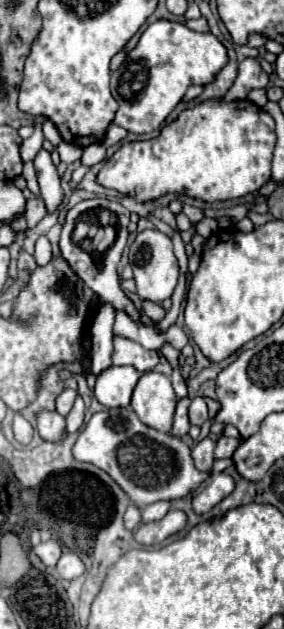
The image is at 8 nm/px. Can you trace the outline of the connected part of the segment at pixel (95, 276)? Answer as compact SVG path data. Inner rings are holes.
M94 198L94 200L78 202L76 206L72 206L72 208L68 210L66 222L64 222L64 226L62 226L62 234L60 234L60 256L62 256L62 258L66 260L66 264L76 272L78 280L80 280L84 286L92 288L98 298L102 298L102 300L106 300L106 302L112 302L118 310L124 310L132 320L136 320L136 318L138 318L138 312L136 312L136 308L132 306L132 302L124 296L124 292L122 292L122 288L120 288L120 278L118 278L118 272L116 272L118 262L120 262L120 258L122 258L122 250L124 250L126 240L128 240L128 230L126 230L128 222L130 222L130 212L128 212L122 204L118 204L118 202L110 202L110 200L106 200L106 198ZM98 208L104 208L104 210L108 210L108 212L112 212L114 216L118 216L116 240L114 240L114 244L112 244L108 250L98 252L98 254L88 254L86 250L82 250L80 246L76 246L76 244L72 242L70 234L72 234L72 230L74 230L76 220L78 220L82 214L96 214Z

